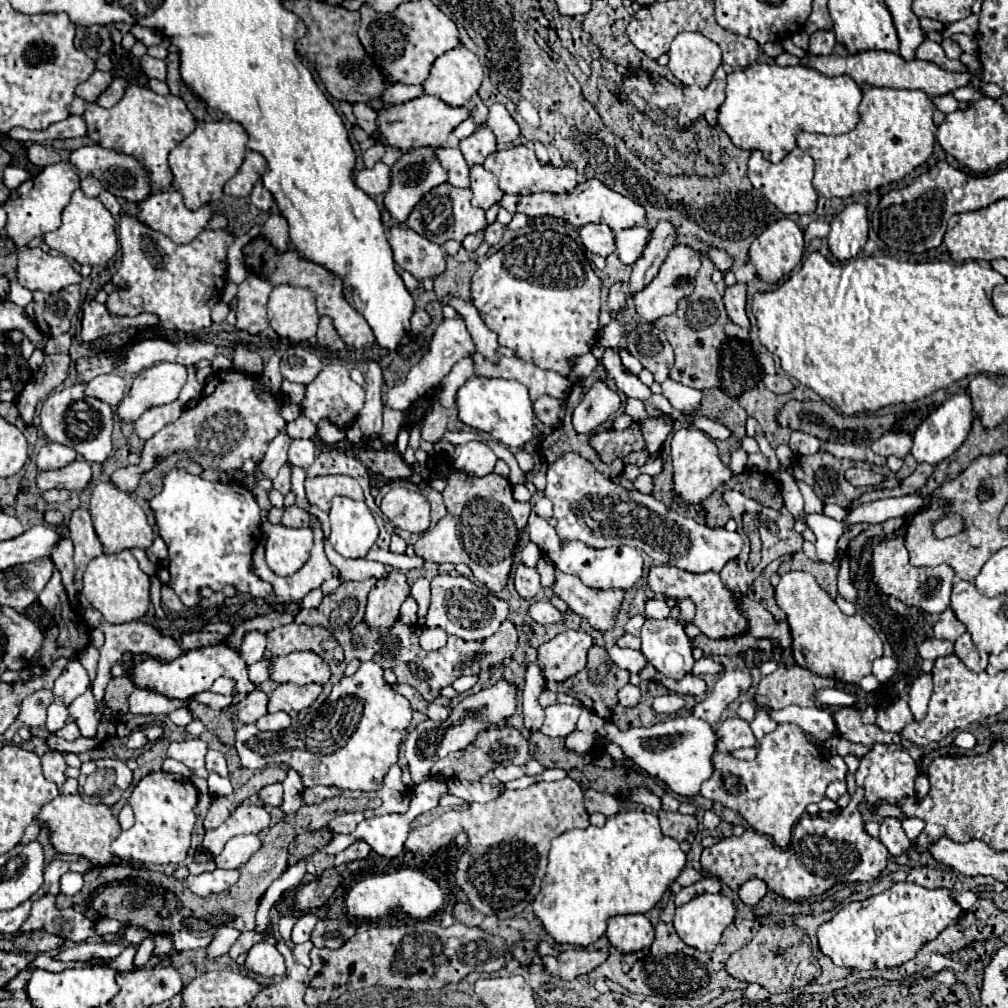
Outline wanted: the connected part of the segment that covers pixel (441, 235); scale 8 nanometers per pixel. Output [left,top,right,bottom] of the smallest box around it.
[405,183,487,245]

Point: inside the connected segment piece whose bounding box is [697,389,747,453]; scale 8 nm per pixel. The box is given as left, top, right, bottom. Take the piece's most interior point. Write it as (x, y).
(717, 405)

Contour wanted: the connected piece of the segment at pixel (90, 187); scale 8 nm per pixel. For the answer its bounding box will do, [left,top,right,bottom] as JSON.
[81,175,101,197]

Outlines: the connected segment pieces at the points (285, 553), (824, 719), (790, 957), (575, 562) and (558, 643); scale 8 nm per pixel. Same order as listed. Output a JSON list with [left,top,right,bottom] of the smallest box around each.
[[261,513,313,575],[765,705,837,743],[725,925,821,993],[527,513,643,591],[539,631,595,681]]

